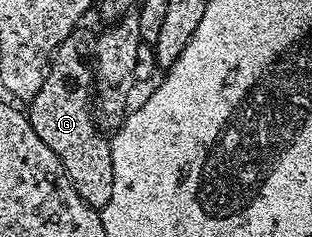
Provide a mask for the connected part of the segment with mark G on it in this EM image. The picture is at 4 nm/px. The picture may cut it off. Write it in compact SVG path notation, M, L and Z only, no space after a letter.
M85 28L73 29L71 35L59 43L49 59L39 91L28 102L27 116L35 135L39 135L39 139L55 151L59 163L63 163L63 171L67 171L79 199L99 211L107 199L111 199L115 167L110 138L102 132L94 117L94 72L86 54L92 50L95 33Z

